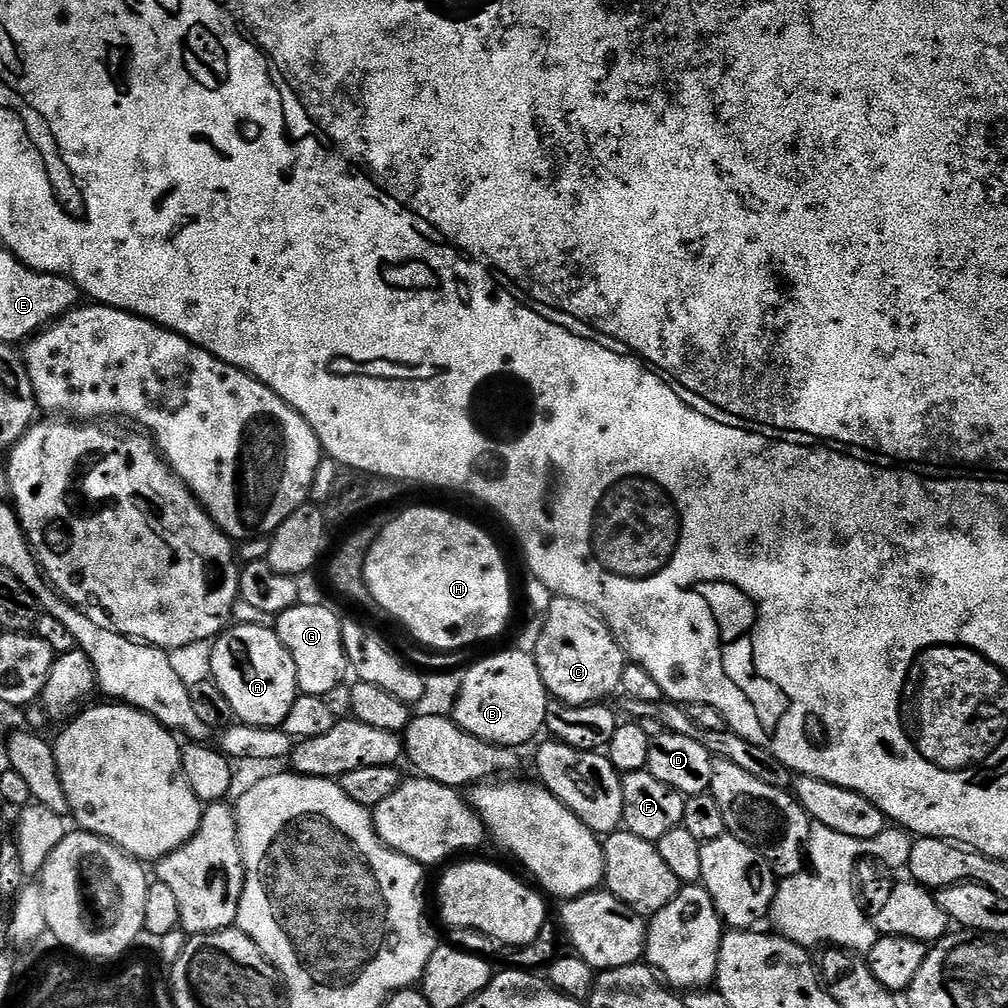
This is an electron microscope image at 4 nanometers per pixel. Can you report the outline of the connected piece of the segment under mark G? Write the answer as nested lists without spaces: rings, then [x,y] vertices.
[[[295,604],[274,620],[276,636],[294,658],[296,687],[305,696],[324,696],[339,684],[345,683],[349,671],[348,659],[342,646],[341,617],[336,617],[324,604]]]

